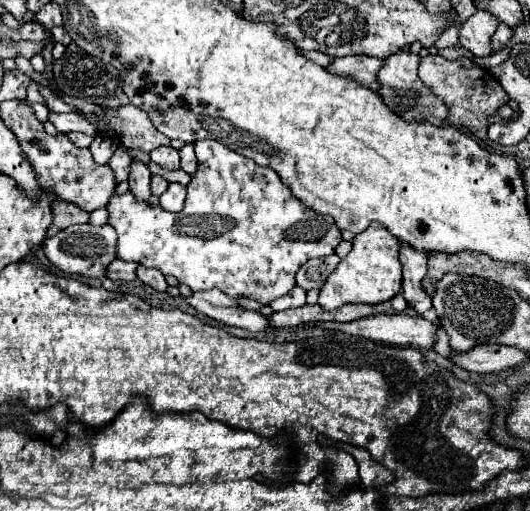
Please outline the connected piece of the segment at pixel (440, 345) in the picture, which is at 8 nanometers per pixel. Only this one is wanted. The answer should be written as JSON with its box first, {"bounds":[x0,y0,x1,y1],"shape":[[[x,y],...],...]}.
{"bounds":[433,326,452,358],"shape":[[[441,326],[437,330],[437,341],[435,341],[433,349],[446,358],[448,358],[451,354],[452,350],[449,344],[449,336]]]}

